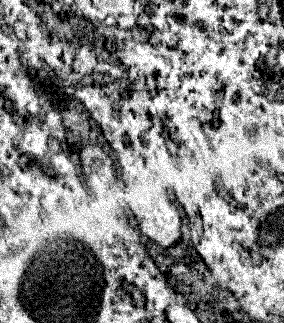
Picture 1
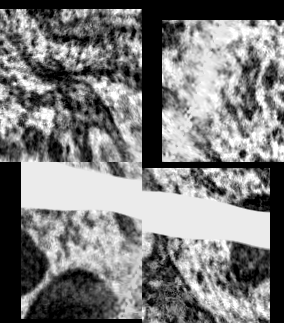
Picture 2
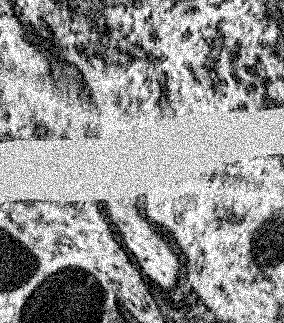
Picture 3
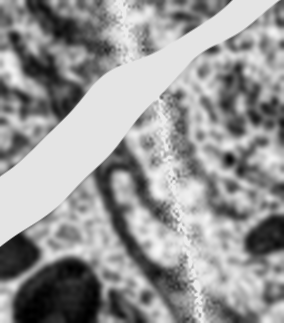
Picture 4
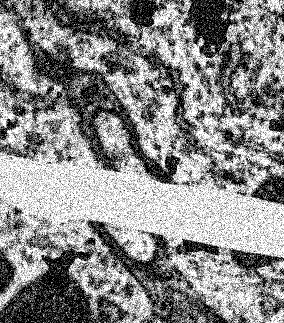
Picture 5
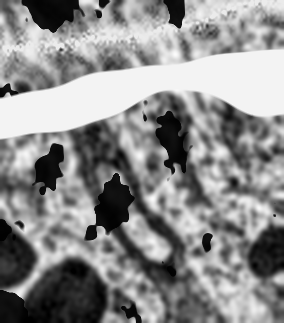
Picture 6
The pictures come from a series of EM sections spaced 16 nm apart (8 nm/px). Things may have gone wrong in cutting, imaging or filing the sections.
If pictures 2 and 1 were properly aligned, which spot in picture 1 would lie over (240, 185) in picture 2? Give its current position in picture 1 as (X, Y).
(262, 195)

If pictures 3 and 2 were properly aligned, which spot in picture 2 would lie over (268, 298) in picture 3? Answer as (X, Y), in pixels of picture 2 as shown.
(247, 314)

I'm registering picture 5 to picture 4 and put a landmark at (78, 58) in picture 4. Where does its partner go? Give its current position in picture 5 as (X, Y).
(100, 47)

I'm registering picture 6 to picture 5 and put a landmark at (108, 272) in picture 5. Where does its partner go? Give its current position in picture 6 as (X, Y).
(124, 269)

